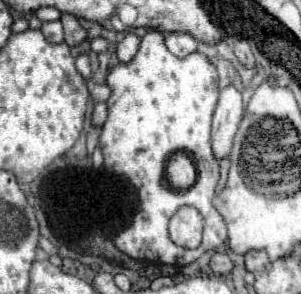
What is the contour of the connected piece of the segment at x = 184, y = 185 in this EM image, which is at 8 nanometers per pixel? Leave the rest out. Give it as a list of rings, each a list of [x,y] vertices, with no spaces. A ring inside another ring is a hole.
[[[177,151],[167,159],[165,179],[173,189],[189,189],[197,181],[197,167],[189,153]]]

